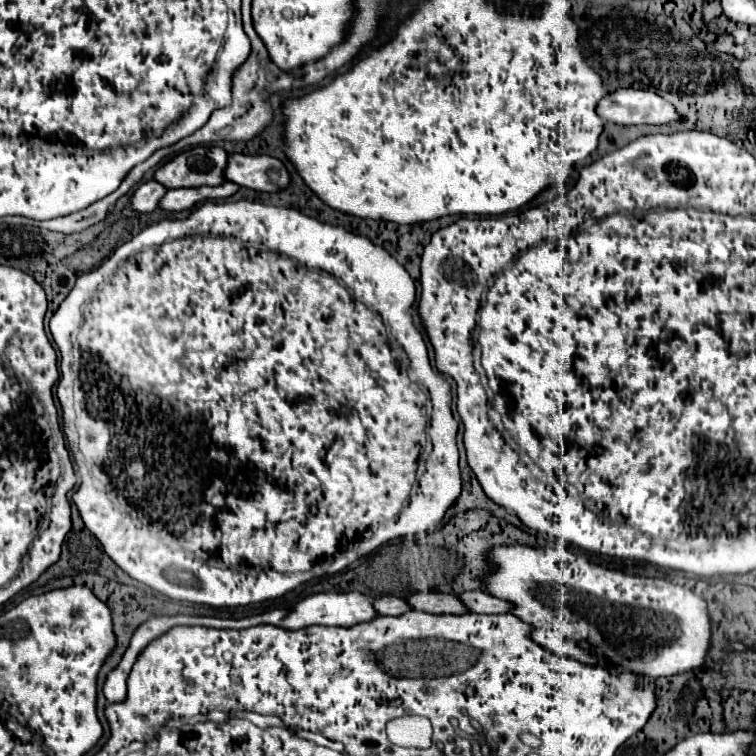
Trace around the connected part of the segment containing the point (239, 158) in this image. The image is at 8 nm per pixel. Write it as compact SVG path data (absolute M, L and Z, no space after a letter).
M230 155L226 179L254 191L280 191L290 185L290 173L284 163L270 155Z

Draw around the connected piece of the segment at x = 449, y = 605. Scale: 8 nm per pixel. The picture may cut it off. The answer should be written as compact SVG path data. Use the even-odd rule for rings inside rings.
M416 593L408 599L412 609L424 611L424 613L450 613L450 615L462 615L470 613L468 607L458 599L458 595L452 593Z

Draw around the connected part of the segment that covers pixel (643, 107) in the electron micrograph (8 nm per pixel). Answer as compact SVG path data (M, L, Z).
M616 89L606 93L598 101L596 113L602 121L618 125L662 125L678 117L668 101L642 89Z

